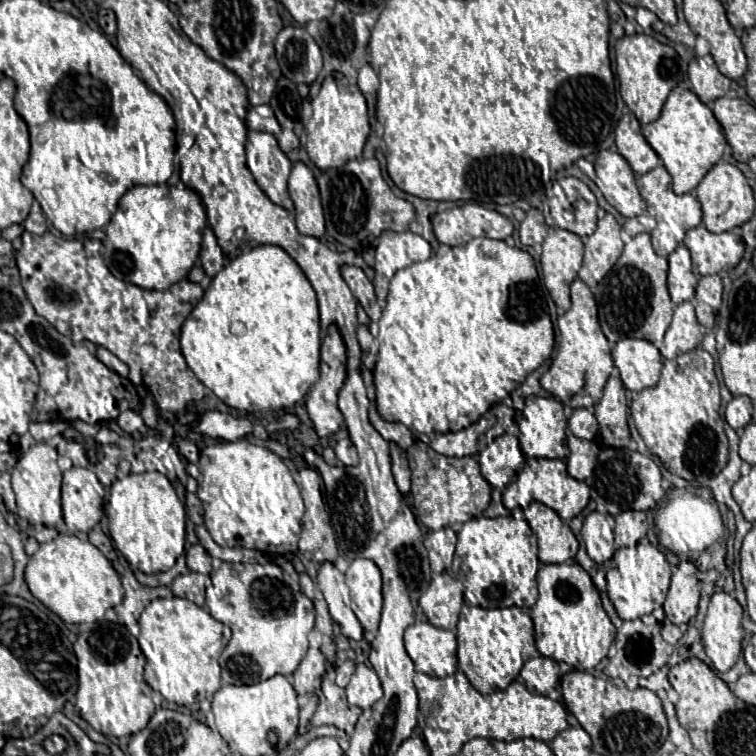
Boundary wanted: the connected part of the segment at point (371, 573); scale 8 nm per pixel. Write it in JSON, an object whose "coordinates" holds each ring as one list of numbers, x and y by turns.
{"coordinates":[[354,559,346,571,346,585,350,587,352,611,368,633,378,631,382,613,382,577,380,569,370,559]]}

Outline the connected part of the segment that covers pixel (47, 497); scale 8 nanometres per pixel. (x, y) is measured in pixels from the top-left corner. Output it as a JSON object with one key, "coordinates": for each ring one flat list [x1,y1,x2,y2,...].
{"coordinates":[[36,443,18,459,16,467,12,469,12,489,16,493,18,515,32,525,42,523,48,527,56,527,62,523,62,507,60,507,62,475,56,461,58,461,56,447,48,443]]}

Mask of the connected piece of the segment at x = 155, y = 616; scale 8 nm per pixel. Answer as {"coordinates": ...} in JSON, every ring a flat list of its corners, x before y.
{"coordinates":[[180,597,154,599,142,611,138,643,146,658,144,678,154,691,160,691,166,701,192,705,202,699,212,699,220,689,218,657,224,650,223,631,226,627,216,621,206,609]]}

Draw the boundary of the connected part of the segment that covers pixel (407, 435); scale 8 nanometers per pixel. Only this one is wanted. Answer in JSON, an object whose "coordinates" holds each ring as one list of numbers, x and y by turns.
{"coordinates":[[372,401,370,403,370,414,369,419,372,421,372,425,378,429,378,433,386,439,386,441,392,441,396,443,402,451,406,451,412,443,414,443,414,435,412,431,402,425,402,423,394,423,394,421,384,421,378,411,376,411,376,403]]}

